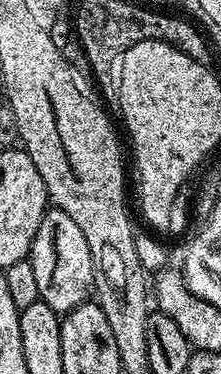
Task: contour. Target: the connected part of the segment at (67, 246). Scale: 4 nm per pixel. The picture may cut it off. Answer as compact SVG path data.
M55 206L46 210L39 231L29 250L29 264L39 284L40 302L51 305L51 309L64 313L75 309L90 298L93 290L93 266L91 249L87 249L87 237L79 225Z

